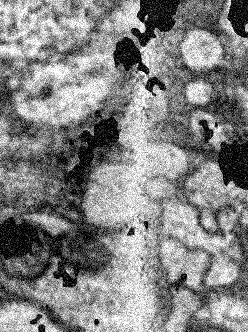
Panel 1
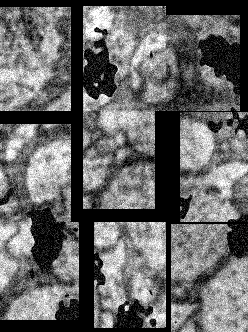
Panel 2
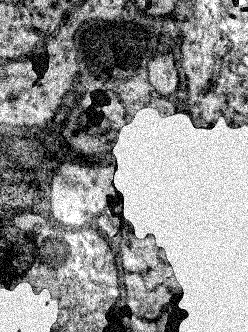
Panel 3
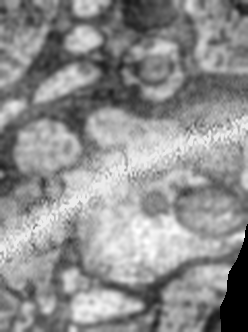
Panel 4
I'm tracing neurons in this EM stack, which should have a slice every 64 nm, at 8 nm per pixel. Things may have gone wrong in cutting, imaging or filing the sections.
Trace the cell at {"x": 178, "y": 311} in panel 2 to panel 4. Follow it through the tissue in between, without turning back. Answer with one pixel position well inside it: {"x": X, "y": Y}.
{"x": 99, "y": 304}

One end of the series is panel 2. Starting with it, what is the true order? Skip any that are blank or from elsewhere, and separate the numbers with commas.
2, 4, 3, 1

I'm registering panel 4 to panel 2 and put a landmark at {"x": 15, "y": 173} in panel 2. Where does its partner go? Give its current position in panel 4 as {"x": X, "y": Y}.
{"x": 7, "y": 143}

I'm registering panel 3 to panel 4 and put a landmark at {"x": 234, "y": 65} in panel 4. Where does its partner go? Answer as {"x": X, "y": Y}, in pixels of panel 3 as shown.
{"x": 6, "y": 114}

